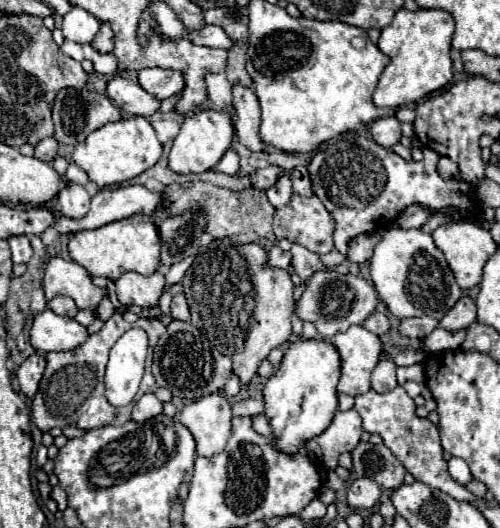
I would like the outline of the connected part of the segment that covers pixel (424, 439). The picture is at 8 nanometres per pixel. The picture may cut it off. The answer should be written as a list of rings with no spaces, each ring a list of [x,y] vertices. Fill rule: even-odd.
[[[397,386],[395,390],[391,390],[387,394],[369,390],[367,394],[355,396],[355,410],[359,412],[359,416],[363,420],[363,430],[369,434],[379,434],[383,438],[383,444],[395,454],[395,458],[399,458],[399,462],[403,462],[403,466],[415,476],[415,480],[419,480],[431,488],[443,490],[445,494],[453,496],[455,500],[477,504],[477,498],[465,486],[457,484],[449,476],[447,462],[443,460],[437,426],[431,424],[427,418],[417,416],[413,398],[401,386]]]

